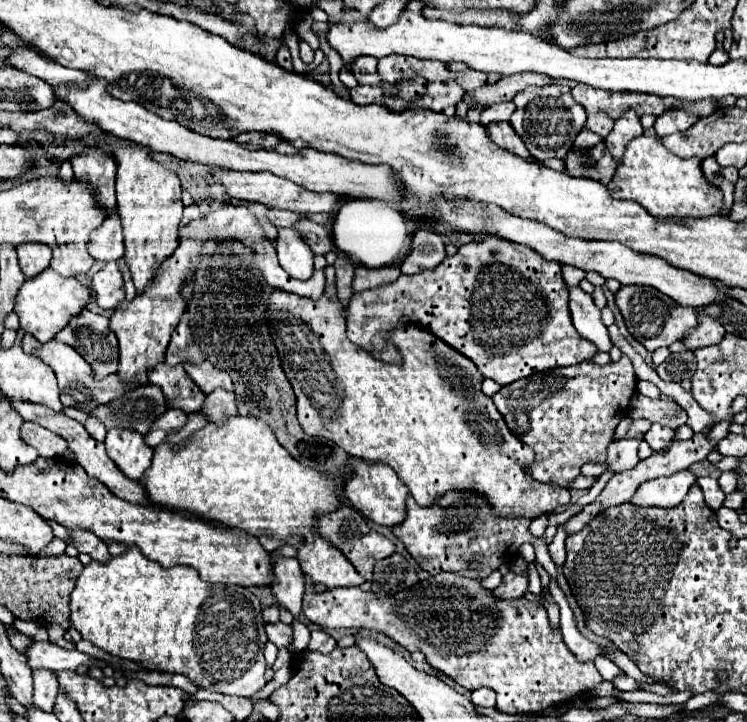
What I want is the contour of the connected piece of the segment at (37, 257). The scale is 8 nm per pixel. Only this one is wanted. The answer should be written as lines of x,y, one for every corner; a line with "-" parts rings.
40,243
24,245
24,247
18,247
18,259
20,259
20,269
24,277
32,279
50,267
52,249

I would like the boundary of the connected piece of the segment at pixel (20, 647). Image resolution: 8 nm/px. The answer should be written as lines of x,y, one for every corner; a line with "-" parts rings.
8,627
8,637
10,637
10,641
12,641
12,647
16,649
16,651
24,651
24,647
32,641
30,637
26,637
26,635
22,635
20,631
16,631
16,629
12,629
12,627

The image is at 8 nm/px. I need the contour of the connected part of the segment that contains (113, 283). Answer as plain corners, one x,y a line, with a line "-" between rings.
112,261
106,263
92,279
92,293
102,309
116,309
124,301
124,279
120,267

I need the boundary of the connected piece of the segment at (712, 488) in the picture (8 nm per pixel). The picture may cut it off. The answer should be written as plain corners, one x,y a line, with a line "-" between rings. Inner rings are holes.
700,477
700,479
698,479
698,485
700,485
702,491
704,491
704,501
706,501
706,505
712,507
712,511
718,511
718,509
722,507
722,503
724,503
724,493
722,493
718,481
712,479
712,477

